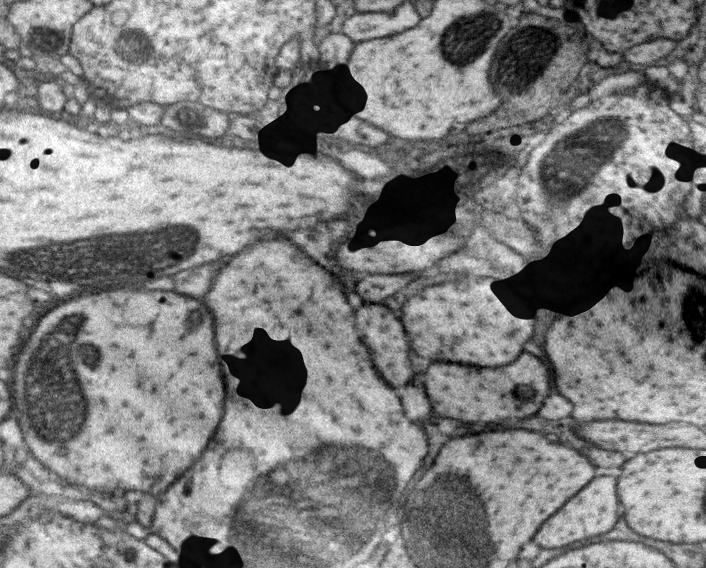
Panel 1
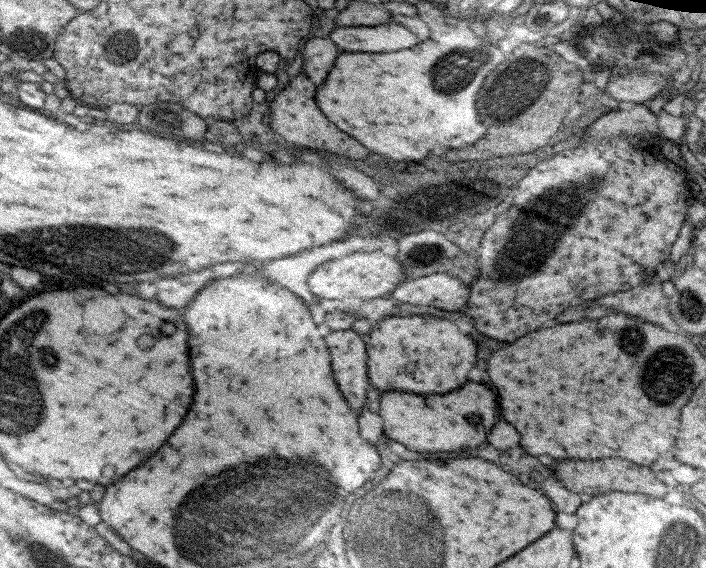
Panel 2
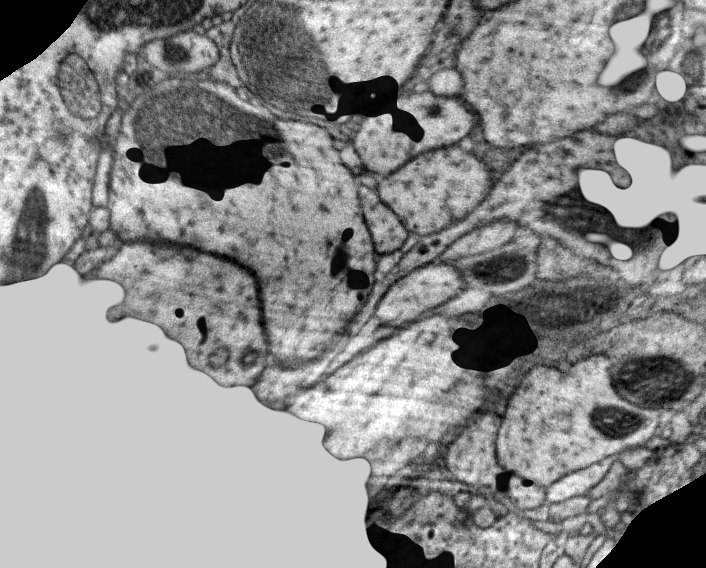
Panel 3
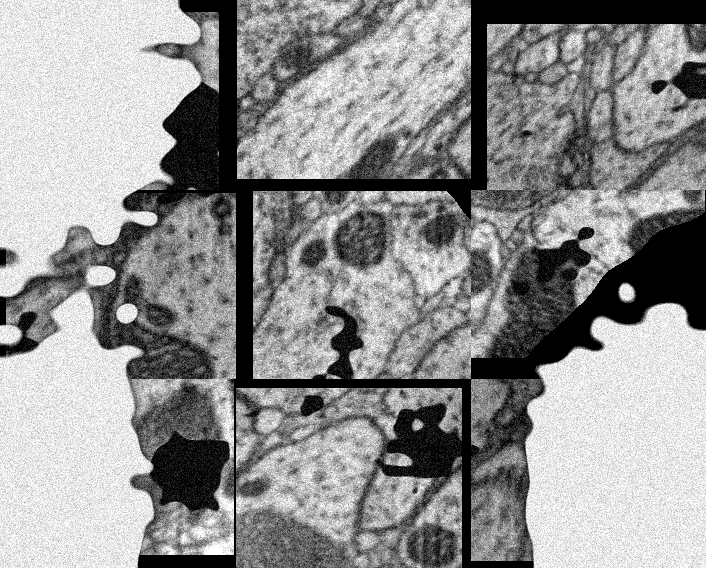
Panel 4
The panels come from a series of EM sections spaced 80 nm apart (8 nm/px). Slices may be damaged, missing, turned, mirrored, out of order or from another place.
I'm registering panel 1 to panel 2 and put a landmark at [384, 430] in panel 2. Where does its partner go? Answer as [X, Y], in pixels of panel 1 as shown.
[429, 410]

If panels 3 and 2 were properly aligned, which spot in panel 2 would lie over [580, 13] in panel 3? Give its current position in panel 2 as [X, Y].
[626, 415]

